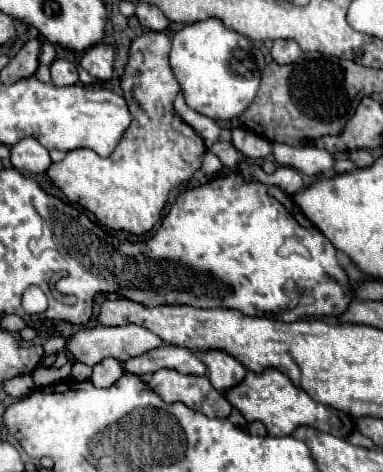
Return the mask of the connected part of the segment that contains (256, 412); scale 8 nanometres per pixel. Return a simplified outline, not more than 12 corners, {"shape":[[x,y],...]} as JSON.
{"shape":[[274,369],[248,371],[226,399],[268,435],[300,425],[346,437],[352,419]]}

